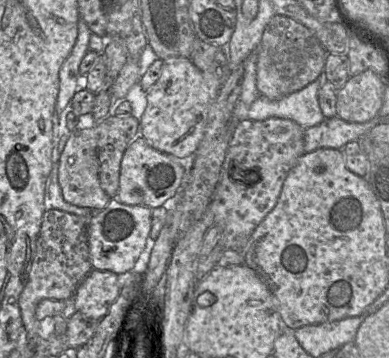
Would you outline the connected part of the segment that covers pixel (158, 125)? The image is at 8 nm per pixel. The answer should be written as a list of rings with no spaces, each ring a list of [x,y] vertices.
[[[190,58],[165,60],[159,79],[146,93],[147,106],[139,121],[139,136],[164,154],[178,158],[194,154],[203,137],[209,110],[221,87],[220,77],[204,74]]]

